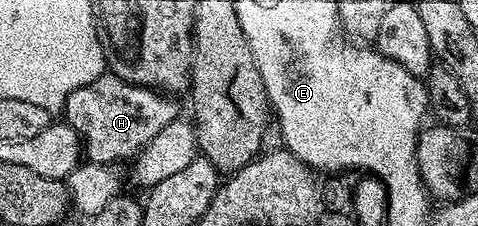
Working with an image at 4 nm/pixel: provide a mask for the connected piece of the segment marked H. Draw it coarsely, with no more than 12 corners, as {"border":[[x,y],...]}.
{"border":[[105,73],[69,93],[92,163],[134,160],[180,118],[170,94]]}

